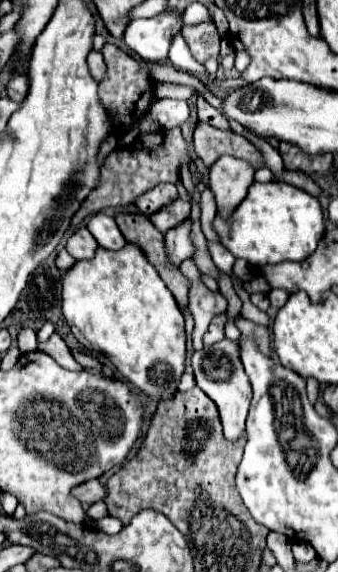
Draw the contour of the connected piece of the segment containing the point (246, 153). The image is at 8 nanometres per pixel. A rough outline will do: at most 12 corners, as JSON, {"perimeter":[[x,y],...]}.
{"perimeter":[[207,122],[195,128],[205,166],[223,154],[259,168],[261,152],[245,136]]}

